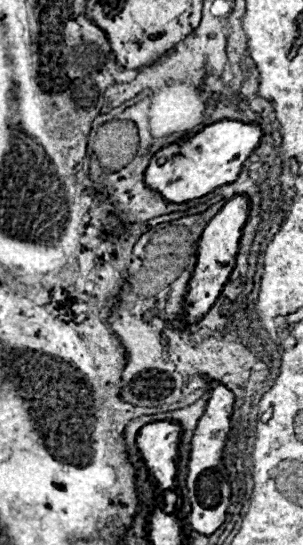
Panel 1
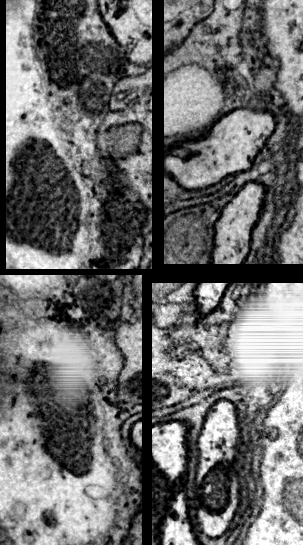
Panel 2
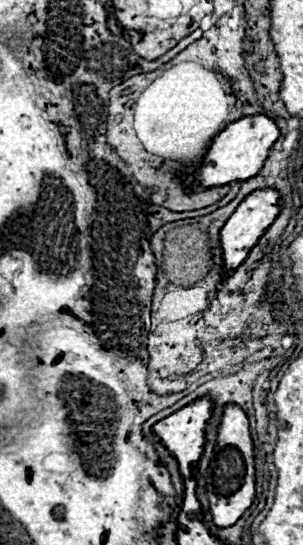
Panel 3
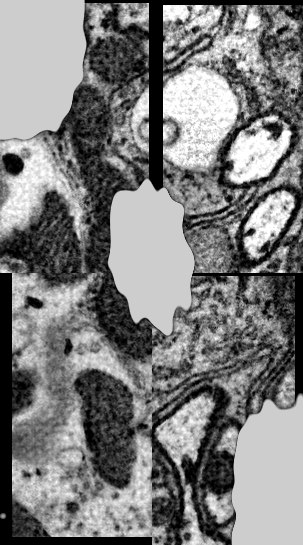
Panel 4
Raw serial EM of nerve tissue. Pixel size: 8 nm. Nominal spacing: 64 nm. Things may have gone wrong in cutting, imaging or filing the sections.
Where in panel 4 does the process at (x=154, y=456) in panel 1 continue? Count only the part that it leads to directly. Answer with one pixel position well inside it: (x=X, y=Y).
(x=182, y=435)

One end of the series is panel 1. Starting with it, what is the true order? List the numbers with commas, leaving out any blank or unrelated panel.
1, 2, 3, 4

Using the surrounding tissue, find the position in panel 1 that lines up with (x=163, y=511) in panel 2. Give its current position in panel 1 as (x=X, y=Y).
(x=163, y=509)

